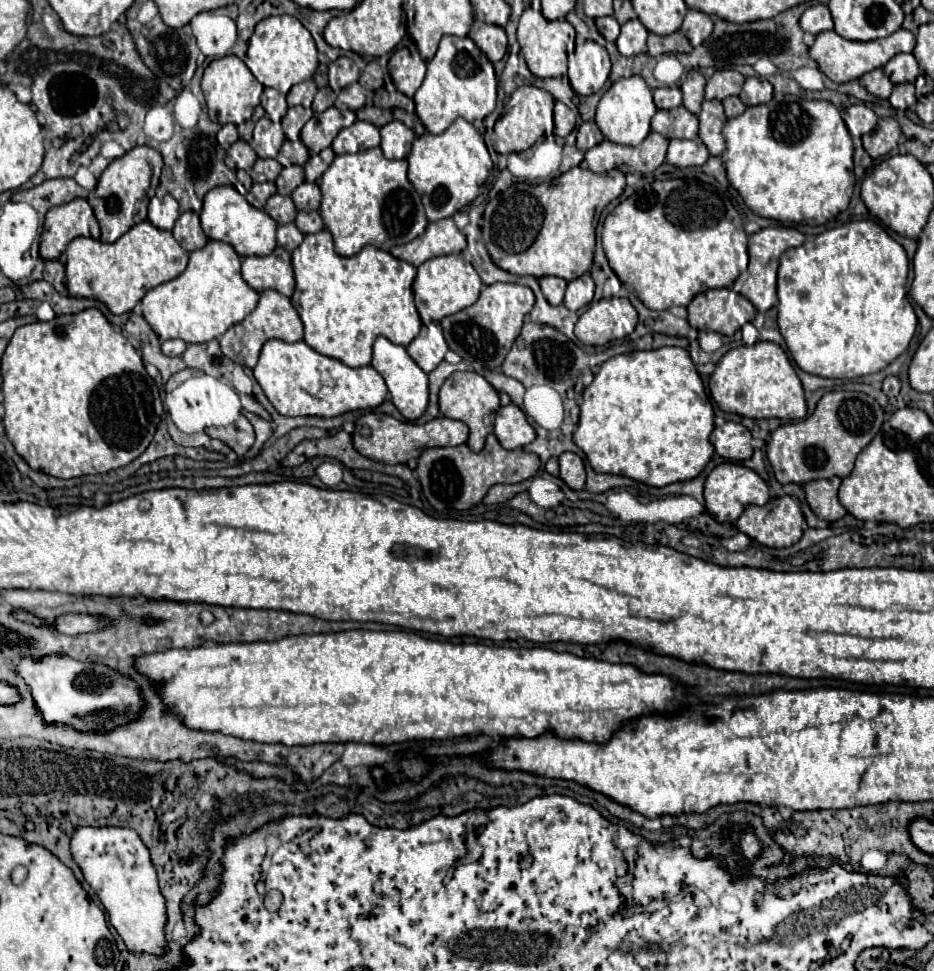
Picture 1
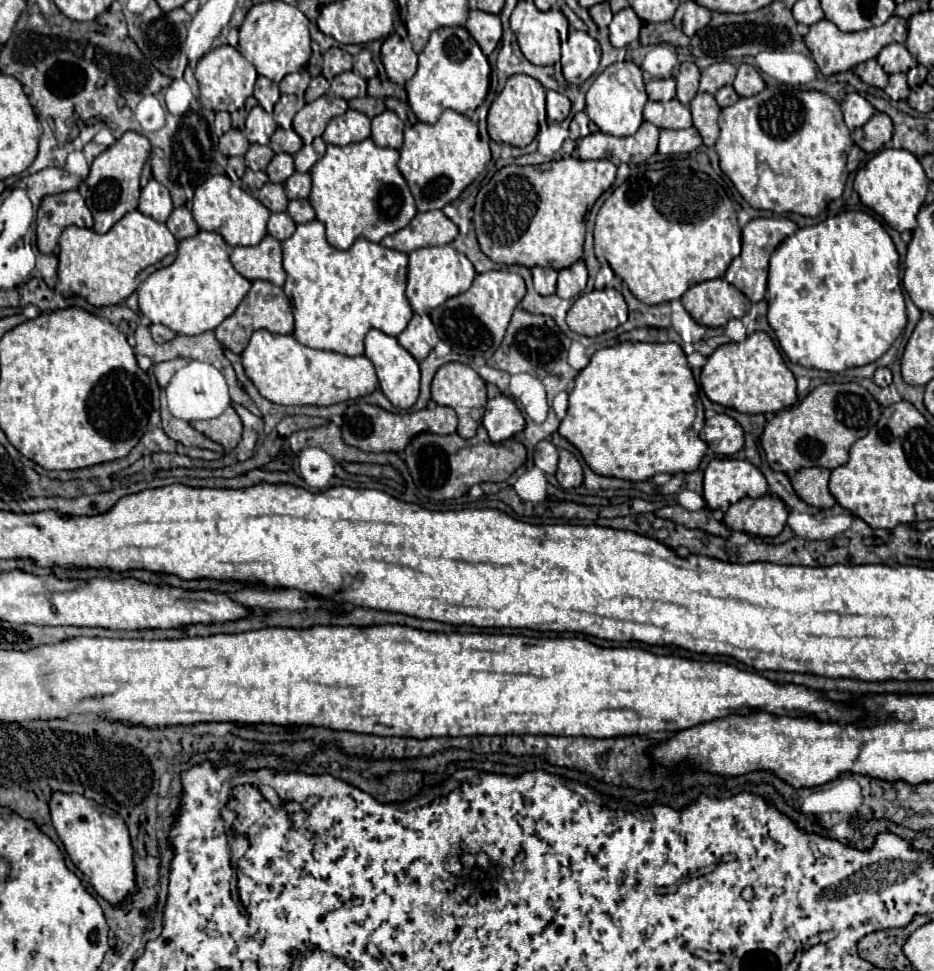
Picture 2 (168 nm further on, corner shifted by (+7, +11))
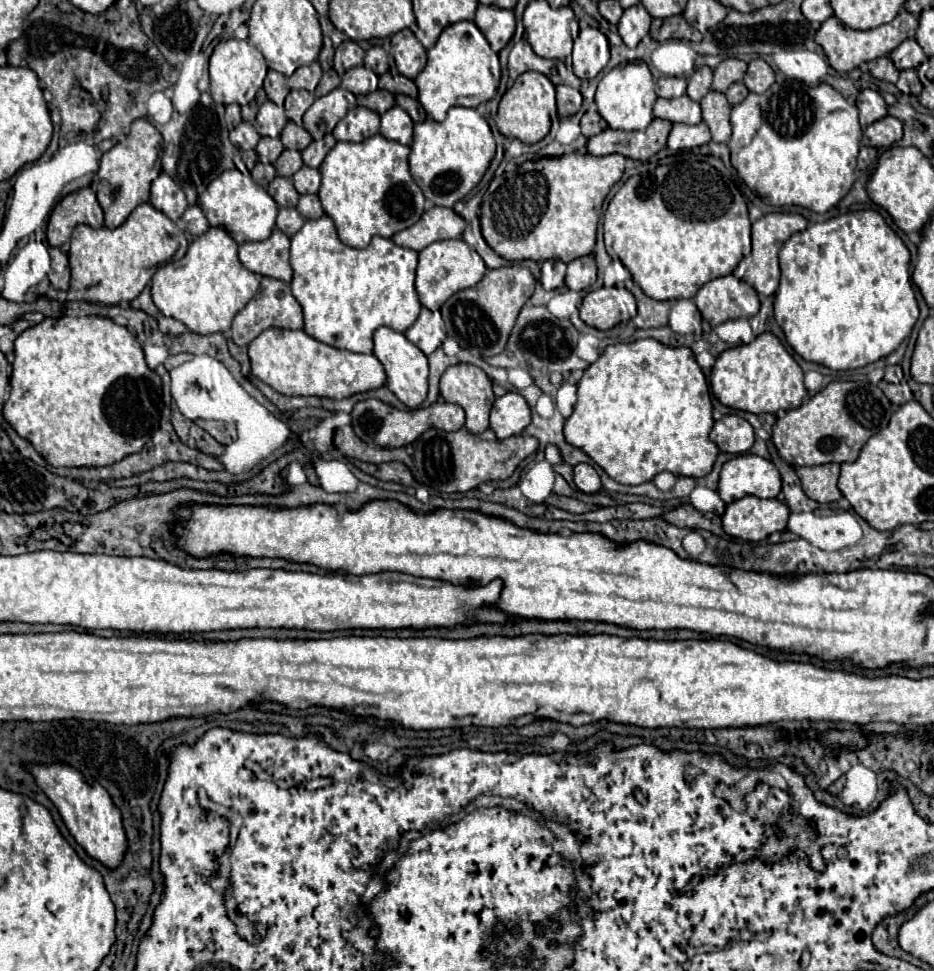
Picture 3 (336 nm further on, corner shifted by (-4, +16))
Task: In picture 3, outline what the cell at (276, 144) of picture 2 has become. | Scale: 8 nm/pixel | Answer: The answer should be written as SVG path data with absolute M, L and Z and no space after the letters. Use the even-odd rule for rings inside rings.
M287 122L283 132L281 132L281 142L289 150L299 150L301 152L311 144L311 140L313 140L311 134L303 126L297 126L295 122Z

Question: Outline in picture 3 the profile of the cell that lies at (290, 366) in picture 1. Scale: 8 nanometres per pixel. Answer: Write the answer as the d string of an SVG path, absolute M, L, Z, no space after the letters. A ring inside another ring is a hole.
M267 328L249 344L249 358L253 374L285 396L321 396L341 400L385 384L385 370L375 354L357 354L333 348L307 336L303 330Z

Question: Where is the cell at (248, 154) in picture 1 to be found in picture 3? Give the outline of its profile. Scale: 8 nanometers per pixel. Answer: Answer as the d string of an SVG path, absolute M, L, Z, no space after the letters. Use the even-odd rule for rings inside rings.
M241 122L233 132L231 132L231 142L243 150L253 150L259 142L259 134L249 122Z

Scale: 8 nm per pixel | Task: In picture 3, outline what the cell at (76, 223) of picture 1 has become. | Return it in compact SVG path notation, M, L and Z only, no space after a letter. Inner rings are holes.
M81 188L63 196L51 216L47 226L49 246L61 246L69 242L71 232L77 224L89 224L93 228L104 225L104 213L98 203L96 193L91 188Z

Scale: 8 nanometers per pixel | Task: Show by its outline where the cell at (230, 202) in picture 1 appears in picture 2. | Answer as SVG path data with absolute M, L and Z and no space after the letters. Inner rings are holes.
M216 175L196 189L192 215L200 229L220 233L230 247L236 247L236 245L258 245L266 237L266 223L270 211L256 197L242 191L240 183L234 183L228 175Z

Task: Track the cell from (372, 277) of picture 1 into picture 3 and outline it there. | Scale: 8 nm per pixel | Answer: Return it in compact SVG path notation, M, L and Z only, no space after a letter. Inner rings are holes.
M329 216L307 220L303 228L291 238L291 266L291 290L303 308L305 332L323 344L369 354L373 350L373 332L379 326L389 326L395 332L405 332L421 312L421 302L415 292L417 252L411 248L401 248L393 240L381 236L373 236L367 248L345 246L339 240L335 224Z

